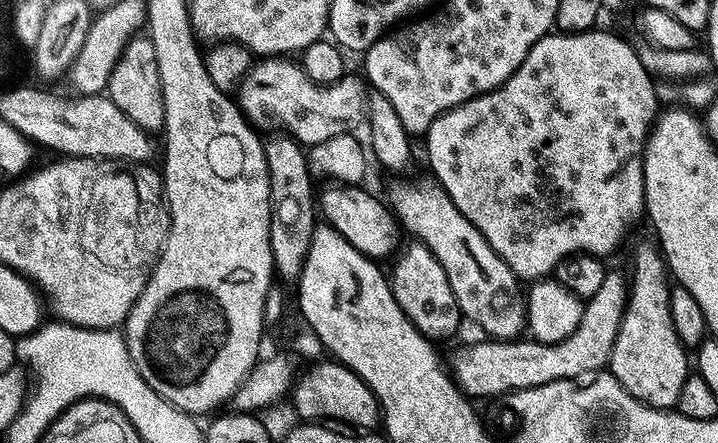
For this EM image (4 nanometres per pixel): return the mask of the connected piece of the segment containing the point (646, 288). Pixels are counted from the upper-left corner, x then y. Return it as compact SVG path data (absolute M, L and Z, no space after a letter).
M655 243L638 245L632 252L628 305L608 360L612 376L618 378L635 400L665 410L676 408L682 382L690 375L689 353L671 320L671 294L670 273L663 252Z

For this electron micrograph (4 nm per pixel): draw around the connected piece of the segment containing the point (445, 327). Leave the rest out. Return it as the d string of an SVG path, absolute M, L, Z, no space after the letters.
M408 243L399 249L392 274L390 270L392 292L398 306L405 312L406 318L413 323L413 326L429 340L441 342L440 340L454 335L460 328L462 313L458 306L458 298L454 298L454 290L450 290L450 282L446 278L446 270L442 270L442 262L434 258L434 254L425 244Z

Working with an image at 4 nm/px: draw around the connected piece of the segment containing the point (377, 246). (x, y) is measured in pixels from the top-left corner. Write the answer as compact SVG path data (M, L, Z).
M332 186L334 188L328 188L324 193L322 191L318 196L318 212L322 217L323 223L332 227L348 242L354 246L355 250L360 251L364 256L372 261L383 261L383 256L391 257L393 253L401 247L402 229L389 205L384 204L376 196L371 196L367 192L364 186Z

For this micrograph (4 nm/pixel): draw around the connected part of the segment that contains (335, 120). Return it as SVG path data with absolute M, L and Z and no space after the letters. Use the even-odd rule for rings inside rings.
M287 55L266 56L255 62L260 66L260 108L264 108L264 116L272 116L273 125L279 126L301 146L313 146L335 135L355 133L356 127L365 123L366 84L359 75L345 74L333 84L316 84L304 73L301 65Z

